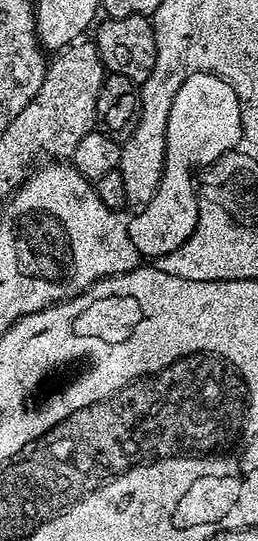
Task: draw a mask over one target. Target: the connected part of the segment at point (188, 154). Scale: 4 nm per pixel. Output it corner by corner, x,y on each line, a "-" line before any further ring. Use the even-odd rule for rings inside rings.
212,72
190,74
190,78
178,86
174,102
170,102
170,118
166,118
164,170
160,173
158,190
154,198
137,211
140,213
131,217
128,225
130,240
141,257
159,258
188,243
200,221
198,184
192,181
192,175
199,168
211,168
227,152
235,152
240,147
240,116
236,116
236,96
232,96
232,87

